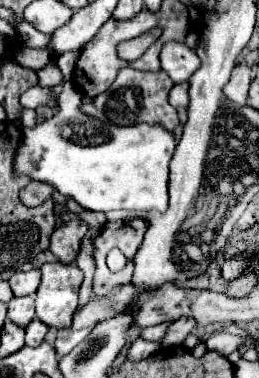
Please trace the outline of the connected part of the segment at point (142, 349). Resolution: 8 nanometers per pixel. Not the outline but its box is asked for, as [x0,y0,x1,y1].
[127,339,159,361]

